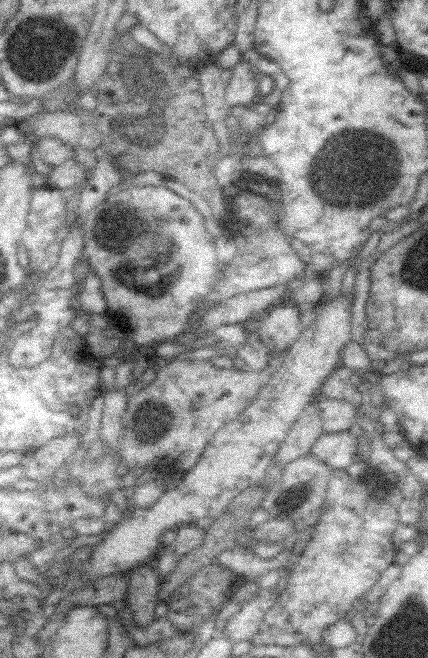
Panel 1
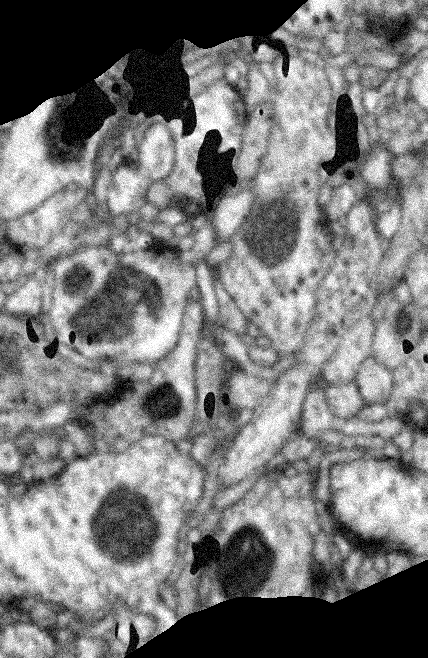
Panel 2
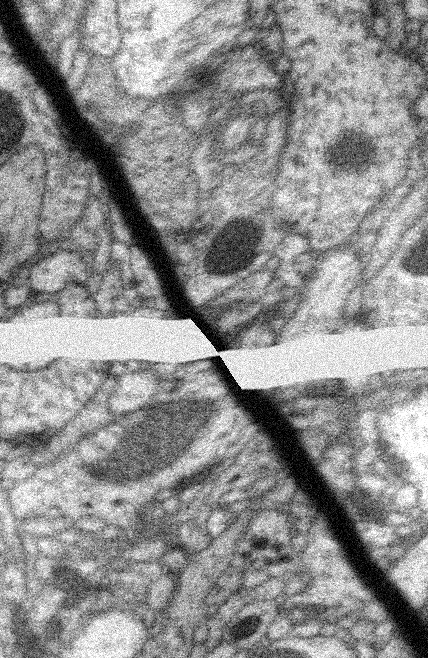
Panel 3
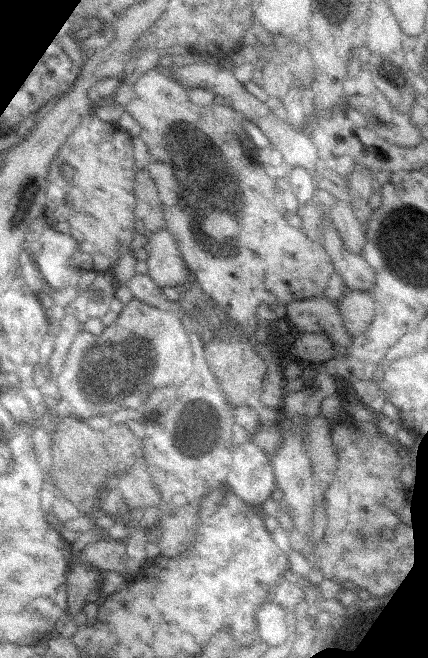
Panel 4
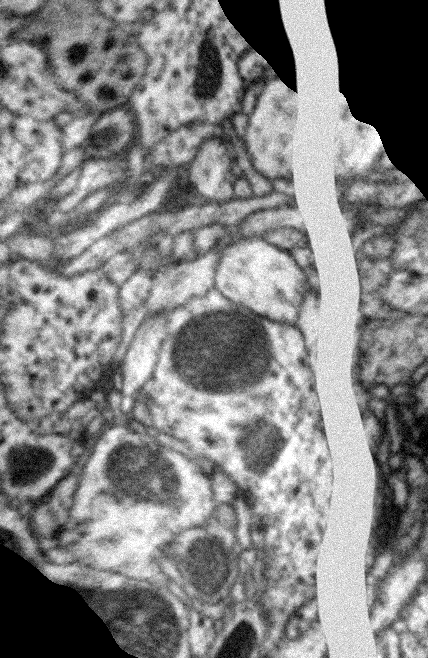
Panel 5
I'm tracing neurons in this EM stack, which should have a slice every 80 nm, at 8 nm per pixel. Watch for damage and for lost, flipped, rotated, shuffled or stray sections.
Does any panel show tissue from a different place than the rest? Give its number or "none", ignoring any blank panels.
5

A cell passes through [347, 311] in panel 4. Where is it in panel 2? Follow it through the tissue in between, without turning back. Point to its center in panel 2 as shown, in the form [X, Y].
[345, 400]

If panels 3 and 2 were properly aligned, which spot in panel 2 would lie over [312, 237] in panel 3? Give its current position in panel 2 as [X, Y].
[183, 467]

